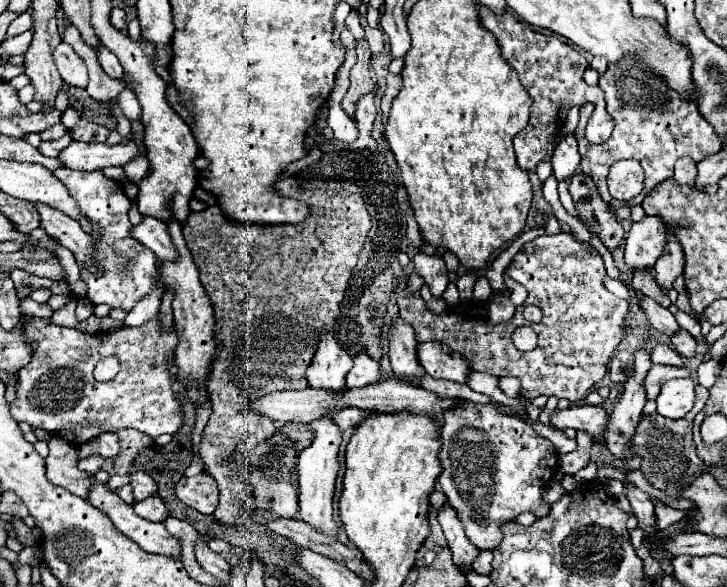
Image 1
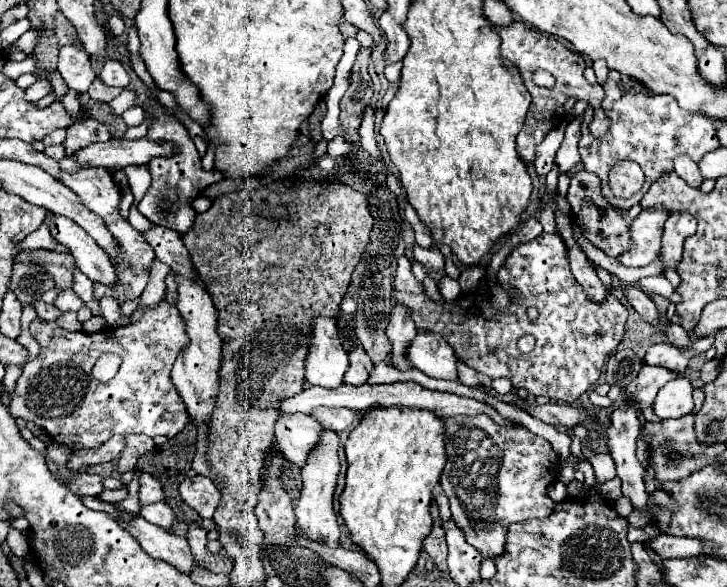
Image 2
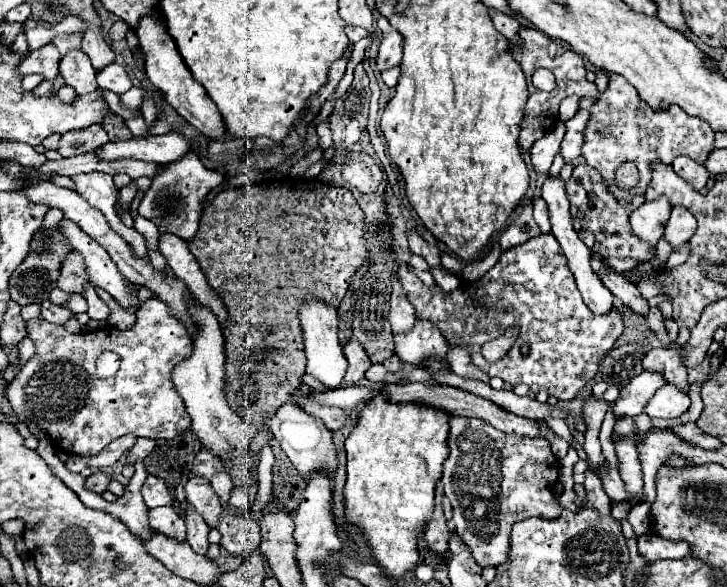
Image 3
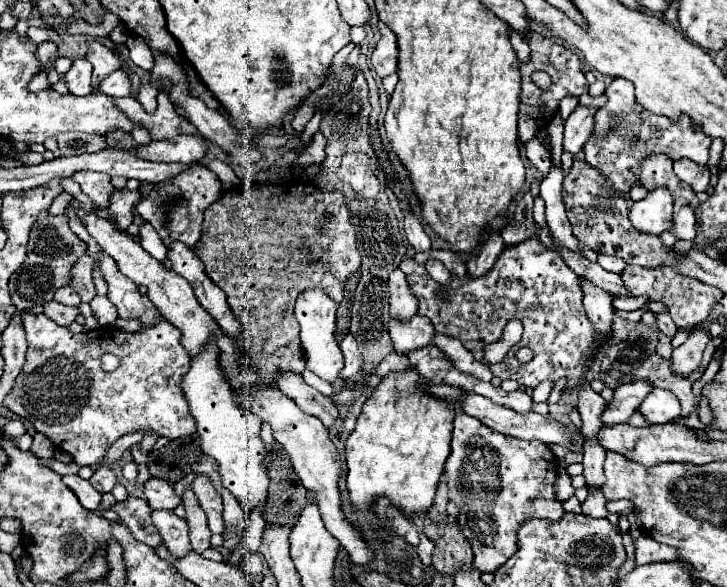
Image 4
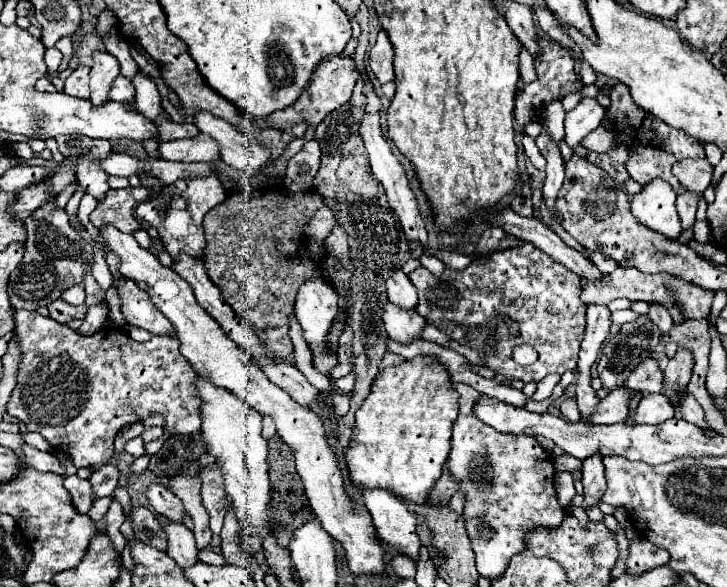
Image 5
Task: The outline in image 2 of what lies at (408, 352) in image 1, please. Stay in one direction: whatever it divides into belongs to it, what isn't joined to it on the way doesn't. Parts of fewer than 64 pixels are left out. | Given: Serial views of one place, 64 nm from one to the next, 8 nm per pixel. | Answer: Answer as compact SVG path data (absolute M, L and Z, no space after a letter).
M396 304L396 308L390 314L390 324L386 328L388 332L388 340L392 340L392 364L394 368L406 372L412 368L412 364L408 364L406 352L408 352L408 344L414 340L414 336L418 334L414 322L410 320L410 316L406 314L406 308Z

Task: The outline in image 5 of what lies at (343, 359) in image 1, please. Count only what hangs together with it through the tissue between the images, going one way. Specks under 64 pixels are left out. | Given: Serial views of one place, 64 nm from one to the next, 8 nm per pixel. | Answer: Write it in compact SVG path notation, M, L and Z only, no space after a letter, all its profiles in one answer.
M308 280L306 284L302 284L302 288L296 294L294 314L298 318L298 324L302 326L304 340L312 350L312 366L318 372L322 372L324 376L330 376L330 370L336 368L336 364L338 364L336 352L332 352L328 346L328 332L330 332L336 312L338 312L338 294L330 284L326 284L324 280Z

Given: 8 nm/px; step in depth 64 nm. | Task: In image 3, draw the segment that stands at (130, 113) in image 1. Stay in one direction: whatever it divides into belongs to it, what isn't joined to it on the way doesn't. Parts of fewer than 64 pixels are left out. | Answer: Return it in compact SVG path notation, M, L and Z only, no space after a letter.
M138 112L136 116L132 116L132 118L128 118L128 120L126 120L126 126L130 128L130 132L132 132L136 138L148 134L148 132L146 132L146 126L144 126L144 118L142 118L140 112Z

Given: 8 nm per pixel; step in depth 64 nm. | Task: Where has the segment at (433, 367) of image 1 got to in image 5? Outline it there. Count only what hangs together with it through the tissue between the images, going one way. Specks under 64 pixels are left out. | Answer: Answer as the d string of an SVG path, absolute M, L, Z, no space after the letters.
M392 304L384 306L382 320L386 324L386 332L396 342L414 342L422 340L422 332L428 326L428 320L424 320L416 310L402 310Z

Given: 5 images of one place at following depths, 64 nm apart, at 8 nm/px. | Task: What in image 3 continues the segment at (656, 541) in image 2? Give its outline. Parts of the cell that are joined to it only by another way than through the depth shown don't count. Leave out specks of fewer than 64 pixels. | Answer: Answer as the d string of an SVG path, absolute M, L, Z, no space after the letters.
M644 534L642 538L638 538L638 550L648 562L656 562L664 558L682 560L684 556L690 556L692 546L682 540L674 542L674 540L664 540L662 536L656 534Z

